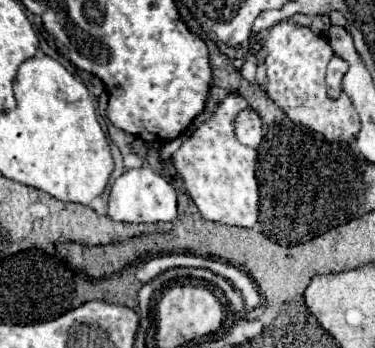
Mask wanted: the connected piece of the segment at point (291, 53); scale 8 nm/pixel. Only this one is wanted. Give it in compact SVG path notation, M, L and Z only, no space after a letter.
M293 22L275 24L265 38L265 74L267 80L261 90L273 100L273 104L283 110L283 114L295 122L311 128L313 132L323 134L331 142L353 144L359 134L359 116L355 116L355 108L347 94L339 94L331 98L325 86L327 64L333 56L333 50L325 36L313 34L309 28L295 26Z

